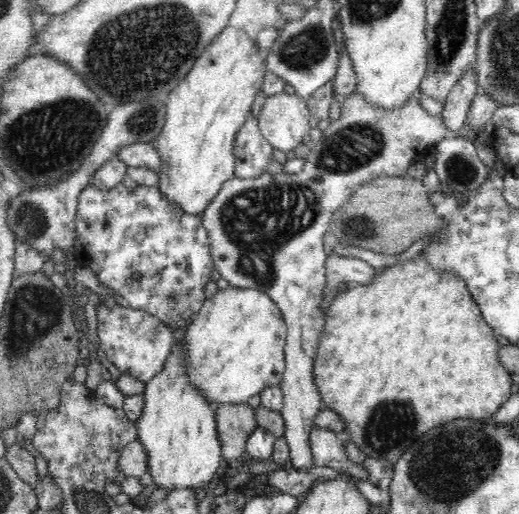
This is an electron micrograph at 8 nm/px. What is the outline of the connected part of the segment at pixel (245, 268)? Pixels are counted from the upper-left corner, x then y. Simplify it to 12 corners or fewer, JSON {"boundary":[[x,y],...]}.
{"boundary":[[352,93],[299,173],[234,176],[202,216],[215,277],[287,326],[280,412],[315,466],[324,234],[352,188],[450,132]]}

